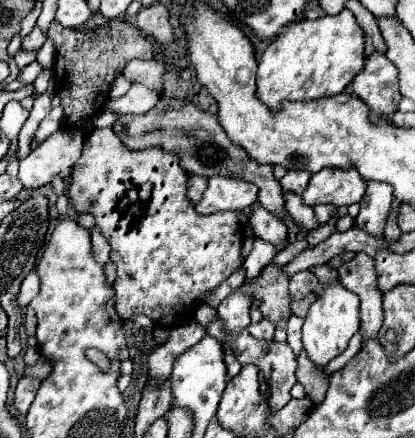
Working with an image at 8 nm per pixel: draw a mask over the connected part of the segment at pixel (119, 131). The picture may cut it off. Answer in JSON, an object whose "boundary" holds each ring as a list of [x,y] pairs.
{"boundary":[[[162,98],[152,110],[146,114],[126,114],[120,116],[114,126],[114,134],[124,142],[128,150],[150,150],[162,148],[164,152],[176,152],[180,158],[180,168],[186,174],[212,178],[212,176],[230,176],[240,178],[246,182],[254,182],[258,186],[258,200],[264,208],[278,214],[280,218],[286,216],[284,212],[284,198],[280,196],[282,188],[278,180],[274,180],[272,166],[258,164],[248,158],[246,150],[234,144],[224,128],[218,124],[216,114],[204,112],[196,102],[180,102],[176,98]]]}

